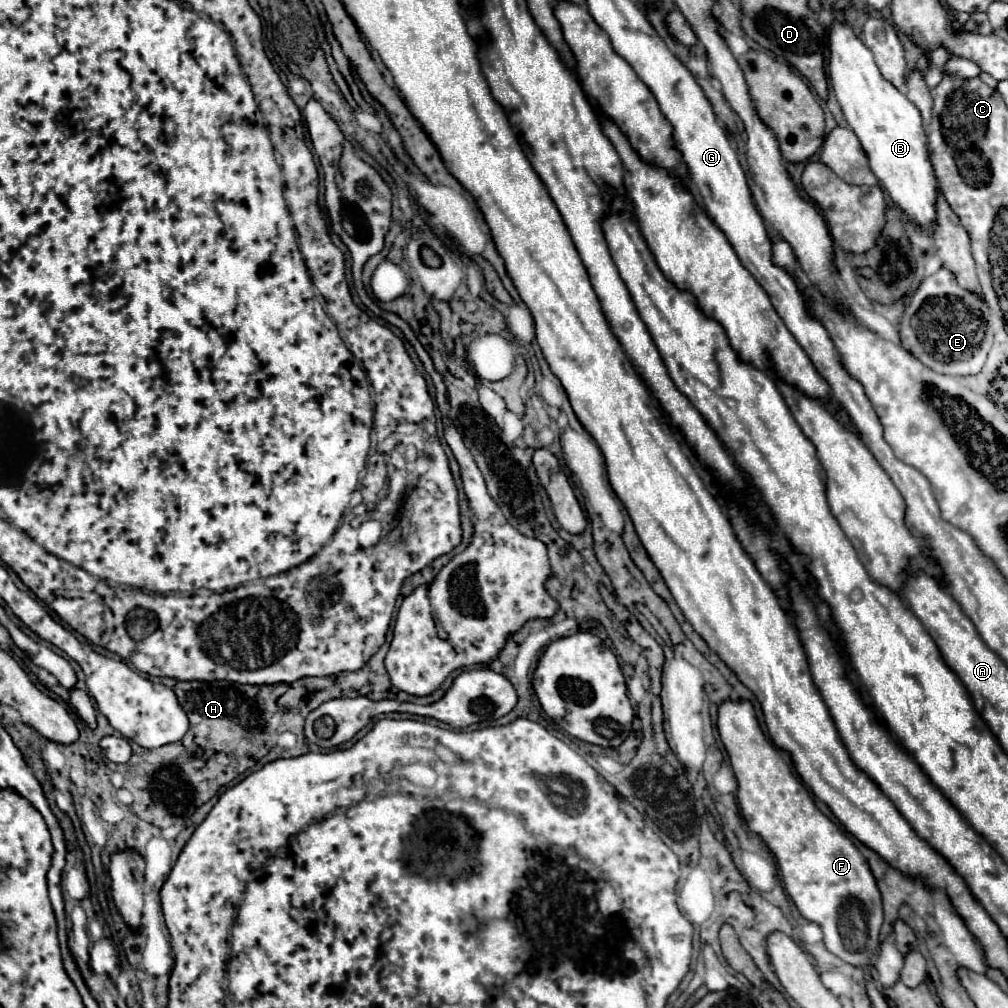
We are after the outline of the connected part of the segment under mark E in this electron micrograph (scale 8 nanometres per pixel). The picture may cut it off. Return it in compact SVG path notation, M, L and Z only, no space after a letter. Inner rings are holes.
M939 269L931 277L923 279L901 317L901 347L935 373L977 375L985 365L991 347L991 335L985 333L987 327L983 311L985 305L977 295L961 289L947 269Z

